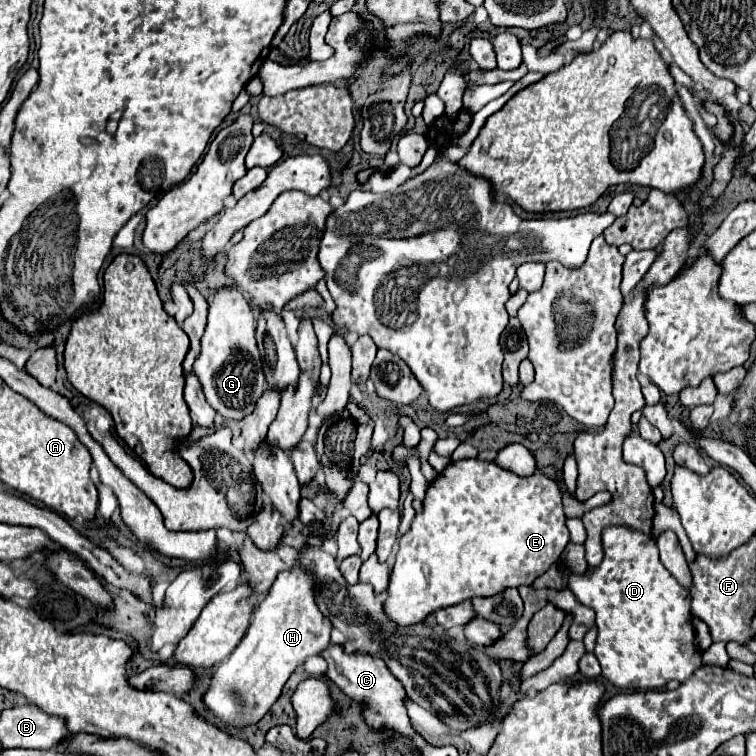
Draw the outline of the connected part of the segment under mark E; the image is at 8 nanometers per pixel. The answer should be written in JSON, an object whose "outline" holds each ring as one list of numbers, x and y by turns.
{"outline":[[459,460,451,462,427,488,423,512,413,518,413,524,399,540,397,562,391,570,387,600,383,604,389,620,401,626,423,622,427,614,459,604,473,596,493,596,509,586,529,586,537,574,549,570,559,560,569,542,561,492,551,478,537,472,521,478,513,472,499,468,493,462]]}

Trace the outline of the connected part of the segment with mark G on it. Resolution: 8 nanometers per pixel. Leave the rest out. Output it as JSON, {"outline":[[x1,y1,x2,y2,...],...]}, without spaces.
{"outline":[[219,288,207,294,209,318,201,338,201,354,193,372,201,380,203,394,225,420,243,420,253,412,261,392,265,392,265,376,261,372,261,356,255,342,255,314,237,288]]}

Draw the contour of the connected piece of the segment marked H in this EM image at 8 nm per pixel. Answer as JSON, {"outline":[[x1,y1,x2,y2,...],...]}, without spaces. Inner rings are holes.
{"outline":[[297,566,291,572,281,572,265,600,253,612,243,640,215,668,203,704,225,726,243,730,257,724,279,698,293,670,305,664,309,656,321,656,329,646,331,624,315,604,313,586,313,576]]}

